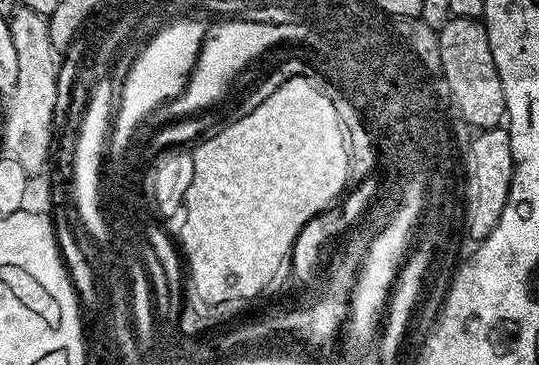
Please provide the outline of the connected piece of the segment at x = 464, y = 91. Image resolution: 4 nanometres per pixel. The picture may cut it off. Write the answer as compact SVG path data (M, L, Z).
M453 16L444 28L439 29L438 35L440 66L453 95L459 119L472 130L501 127L506 120L506 98L502 90L502 78L498 78L498 66L494 66L488 31L483 23Z

